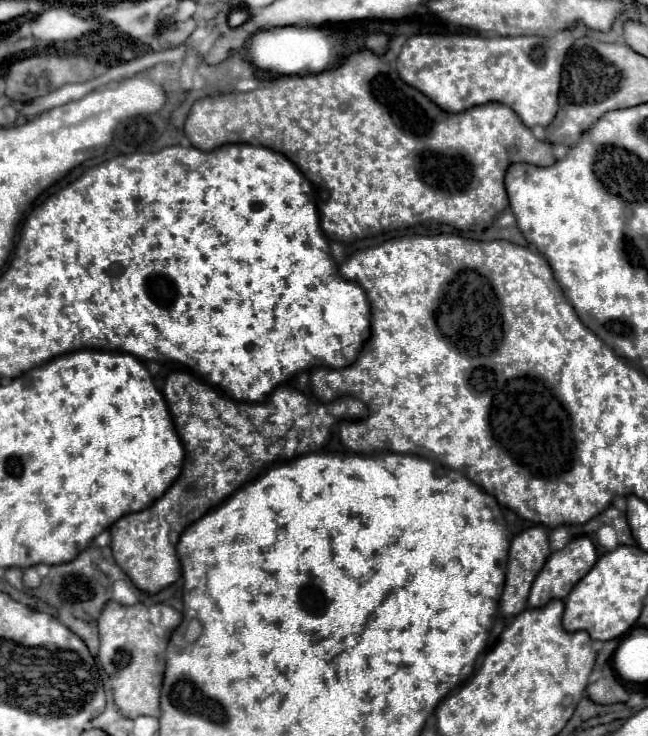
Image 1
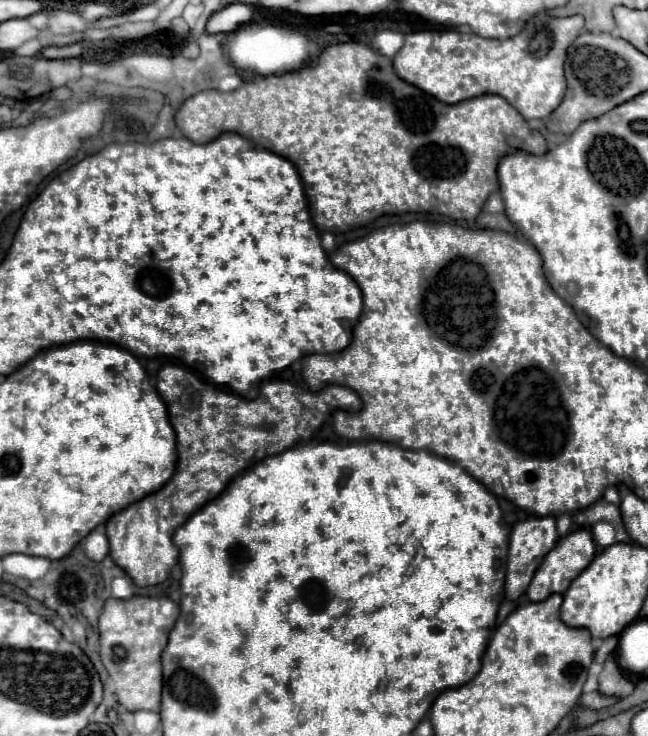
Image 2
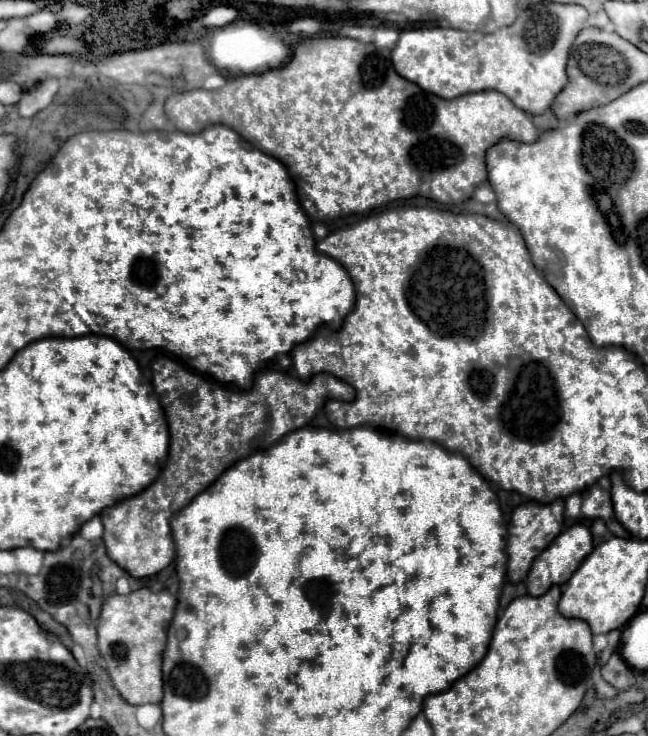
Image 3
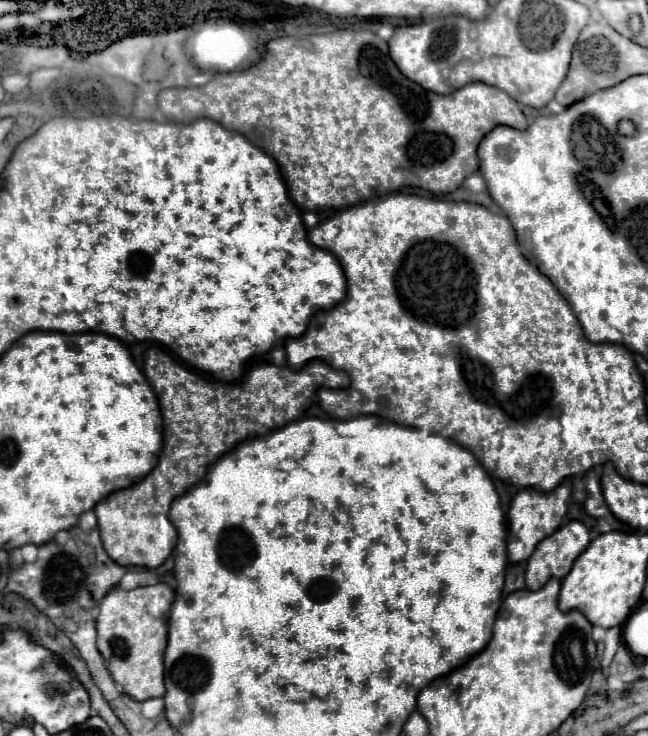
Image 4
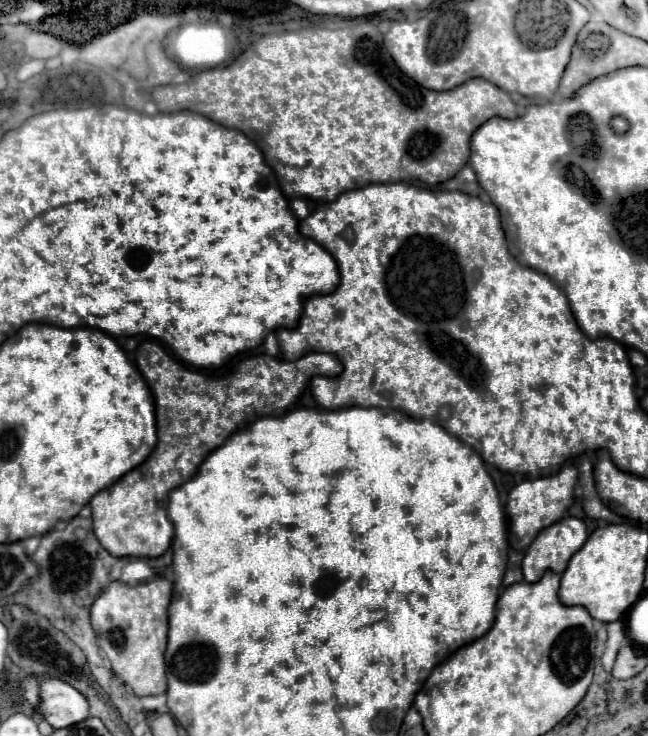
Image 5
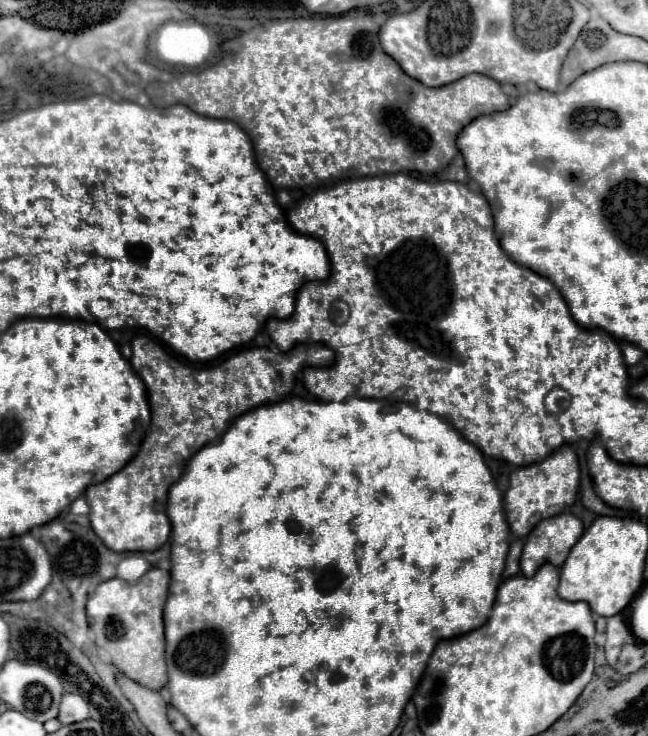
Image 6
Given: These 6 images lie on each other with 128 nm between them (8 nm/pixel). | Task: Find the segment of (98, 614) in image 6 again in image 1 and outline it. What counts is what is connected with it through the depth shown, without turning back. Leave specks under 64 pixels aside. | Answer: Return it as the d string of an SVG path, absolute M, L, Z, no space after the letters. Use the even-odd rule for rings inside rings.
M108 602L98 618L100 632L100 664L108 672L114 692L114 702L126 718L160 716L160 688L164 678L164 652L172 630L180 624L182 614L168 604L122 606Z

